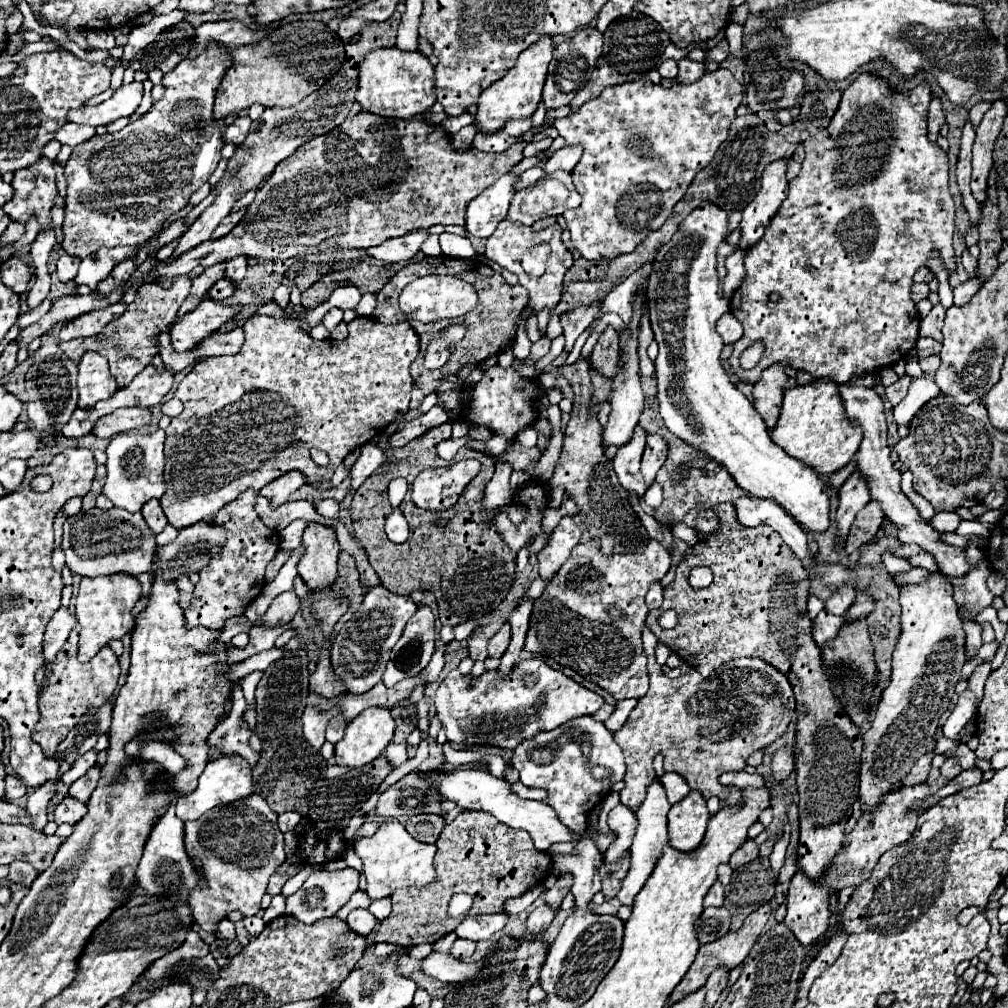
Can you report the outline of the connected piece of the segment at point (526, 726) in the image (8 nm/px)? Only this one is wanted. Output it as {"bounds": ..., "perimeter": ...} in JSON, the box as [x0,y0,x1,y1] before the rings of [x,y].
{"bounds":[435,657,605,749],"perimeter":[[[535,657],[523,659],[505,679],[491,677],[491,671],[471,679],[455,669],[435,693],[435,711],[449,741],[465,745],[485,743],[503,749],[515,749],[523,739],[529,739],[539,731],[551,731],[573,717],[593,715],[603,703],[605,699],[601,695]]]}

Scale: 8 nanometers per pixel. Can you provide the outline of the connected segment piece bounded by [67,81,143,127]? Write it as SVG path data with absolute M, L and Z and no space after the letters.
M133 81L129 85L121 85L111 99L99 103L99 105L81 105L79 109L71 109L67 113L67 119L73 123L87 123L87 125L105 125L119 117L135 113L143 97L143 85Z

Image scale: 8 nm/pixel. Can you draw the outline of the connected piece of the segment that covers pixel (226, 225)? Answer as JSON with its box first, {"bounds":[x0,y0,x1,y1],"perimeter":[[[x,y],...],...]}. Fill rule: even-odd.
{"bounds":[213,207,245,239],"perimeter":[[[241,207],[237,213],[231,213],[231,215],[227,215],[219,225],[217,225],[217,229],[213,231],[213,239],[217,239],[217,237],[223,237],[223,235],[227,235],[239,221],[241,221],[241,217],[245,215],[245,207]]]}

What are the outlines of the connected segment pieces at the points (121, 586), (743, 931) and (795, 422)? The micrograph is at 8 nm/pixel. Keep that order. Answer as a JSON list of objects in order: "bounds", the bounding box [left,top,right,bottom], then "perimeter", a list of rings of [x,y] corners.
[{"bounds":[75,573,141,661],"perimeter":[[[127,573],[81,579],[75,603],[75,617],[79,623],[79,661],[89,661],[111,639],[121,639],[125,633],[133,631],[135,617],[131,615],[131,609],[139,601],[139,597],[141,585],[135,577]]]},{"bounds":[667,905,771,1005],"perimeter":[[[763,905],[763,907],[759,907],[755,913],[751,913],[751,915],[743,921],[743,925],[741,925],[741,929],[739,929],[737,933],[727,933],[725,937],[721,937],[721,939],[717,939],[717,941],[713,941],[713,943],[701,945],[699,951],[697,951],[697,957],[695,957],[693,965],[689,967],[689,971],[685,973],[685,977],[681,979],[681,983],[679,983],[679,985],[673,989],[673,993],[669,995],[667,1005],[673,1005],[673,1003],[681,1001],[683,997],[687,997],[687,995],[699,991],[699,989],[703,987],[703,983],[707,981],[707,977],[709,977],[715,969],[727,969],[727,971],[731,971],[731,969],[739,967],[739,965],[745,961],[745,957],[749,955],[751,947],[755,945],[757,937],[761,935],[761,929],[765,927],[765,923],[767,923],[769,917],[771,917],[771,907],[769,907],[769,905]]]},{"bounds":[771,379,863,475],"perimeter":[[[815,379],[809,385],[797,385],[785,391],[783,407],[777,425],[771,429],[771,439],[789,457],[801,459],[819,475],[831,475],[853,461],[863,433],[845,415],[837,383],[829,379]]]}]

